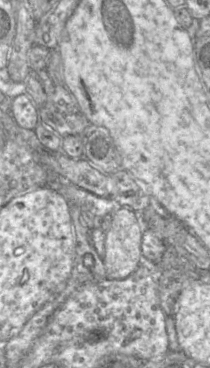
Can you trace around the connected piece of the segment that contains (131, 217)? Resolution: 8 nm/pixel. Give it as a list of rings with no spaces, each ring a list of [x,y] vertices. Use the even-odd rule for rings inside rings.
[[[121,207],[114,212],[111,227],[105,237],[103,263],[106,279],[125,279],[139,267],[143,262],[142,235],[137,212],[128,207]]]

